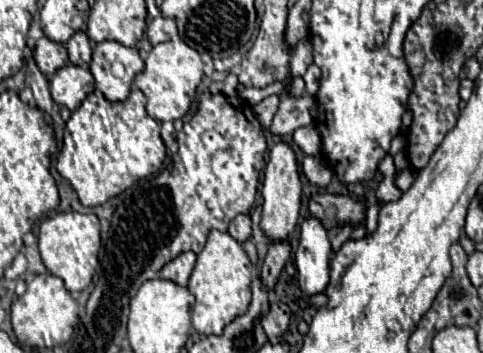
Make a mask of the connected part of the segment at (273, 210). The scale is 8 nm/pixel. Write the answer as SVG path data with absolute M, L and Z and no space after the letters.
M278 141L270 149L270 157L264 169L264 183L262 183L262 197L264 197L264 211L262 211L262 229L268 239L288 239L294 231L298 217L300 217L300 197L302 197L302 183L298 175L298 161L294 149Z

